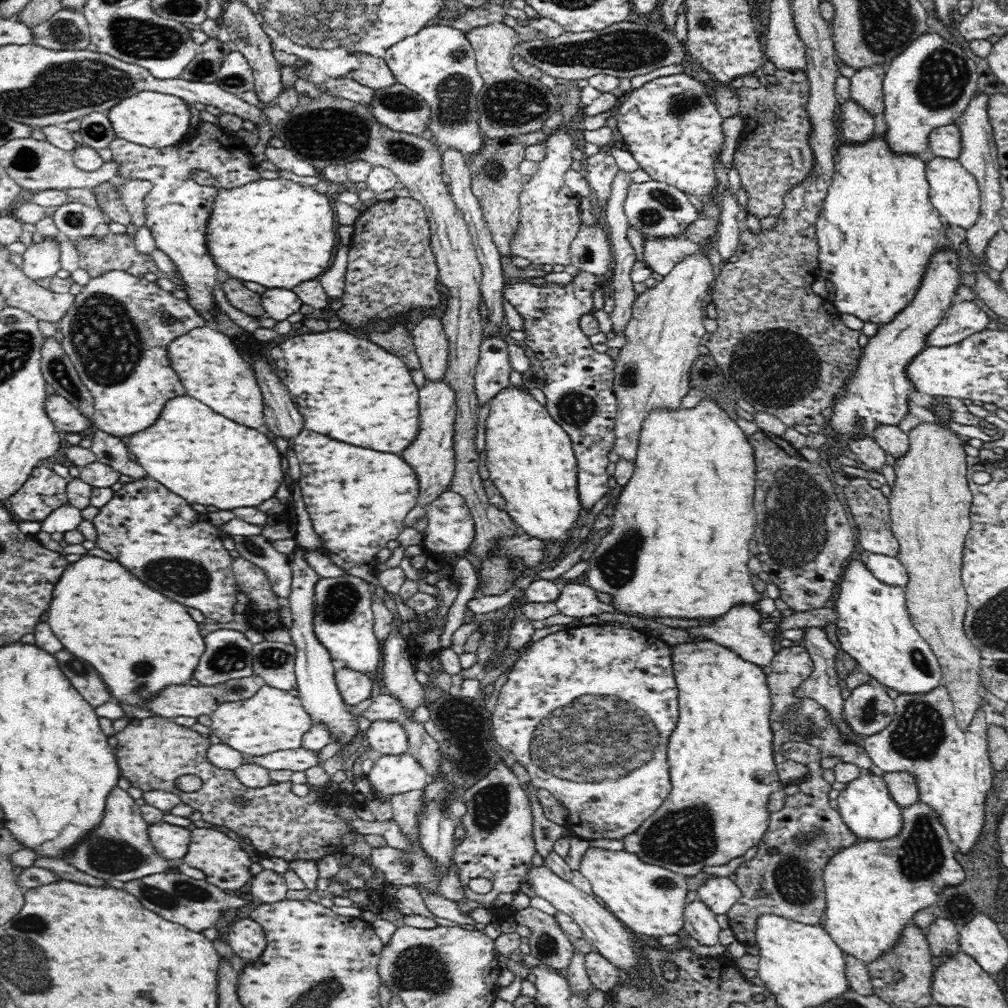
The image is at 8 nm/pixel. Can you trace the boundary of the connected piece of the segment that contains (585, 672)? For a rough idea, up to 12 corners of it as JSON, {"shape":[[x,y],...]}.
{"shape":[[575,623],[533,642],[496,742],[586,841],[670,794],[673,651]]}

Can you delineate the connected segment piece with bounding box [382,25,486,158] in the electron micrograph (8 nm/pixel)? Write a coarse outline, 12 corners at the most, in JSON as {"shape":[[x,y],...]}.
{"shape":[[427,25],[387,48],[428,103],[436,150],[483,147],[483,78],[462,30]]}

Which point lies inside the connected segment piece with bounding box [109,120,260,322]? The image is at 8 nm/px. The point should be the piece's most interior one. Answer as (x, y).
(177, 208)

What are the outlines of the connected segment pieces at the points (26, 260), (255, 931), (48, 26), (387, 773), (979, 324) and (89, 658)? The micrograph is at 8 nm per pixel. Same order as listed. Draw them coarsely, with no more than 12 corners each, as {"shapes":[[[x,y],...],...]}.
{"shapes":[[[44,240],[22,256],[19,267],[32,281],[60,270],[60,246]],[[251,917],[228,928],[233,951],[244,960],[256,960],[267,938]],[[73,8],[34,27],[33,43],[50,50],[84,50],[87,19]],[[410,753],[382,754],[367,780],[378,799],[422,790],[430,776]],[[973,301],[952,304],[927,346],[950,346],[991,322]],[[82,555],[46,623],[144,708],[205,650],[182,604]]]}

